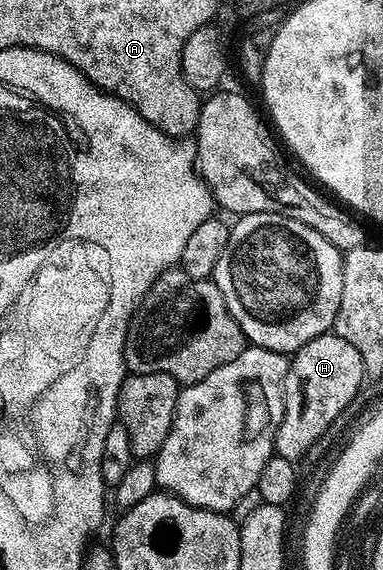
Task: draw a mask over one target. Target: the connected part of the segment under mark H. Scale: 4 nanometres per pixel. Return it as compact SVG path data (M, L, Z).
M327 332L308 340L290 358L290 371L284 384L284 416L276 432L274 453L297 463L326 433L330 425L349 408L362 386L364 371L360 352L339 334Z

